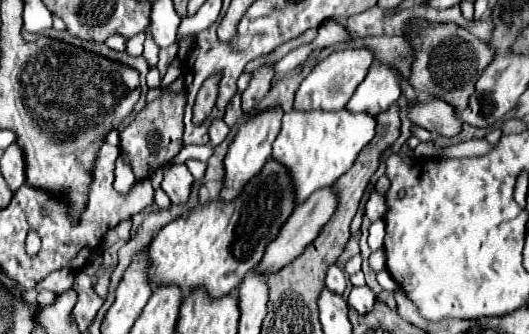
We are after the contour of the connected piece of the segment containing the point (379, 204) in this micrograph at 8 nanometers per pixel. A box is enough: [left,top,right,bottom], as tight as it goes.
[366,192,386,222]

